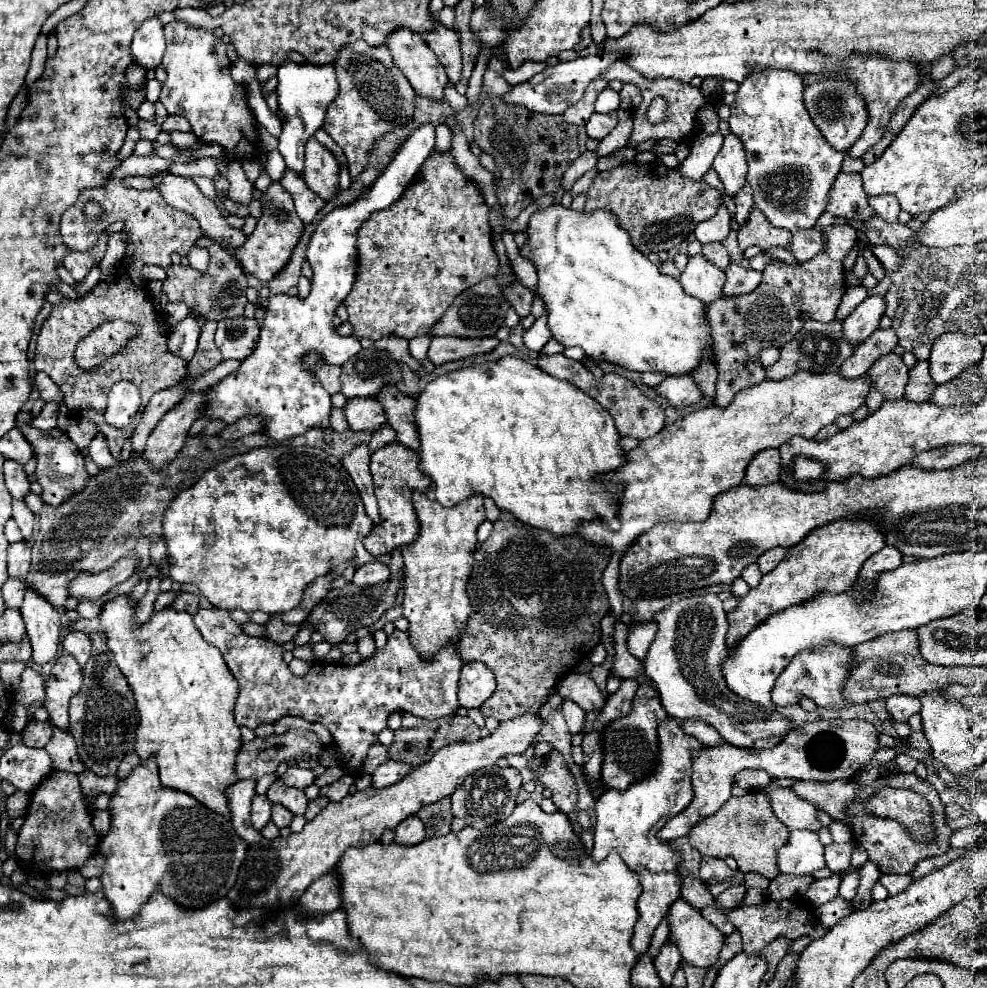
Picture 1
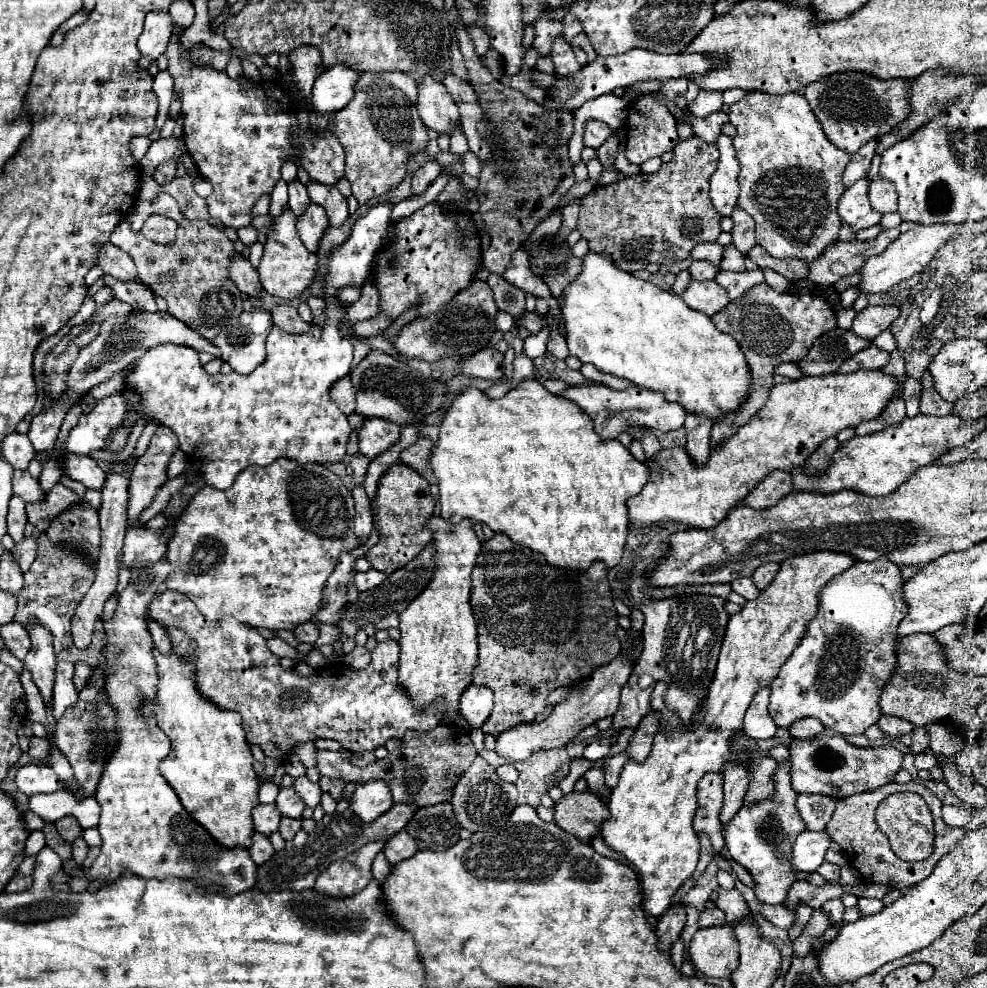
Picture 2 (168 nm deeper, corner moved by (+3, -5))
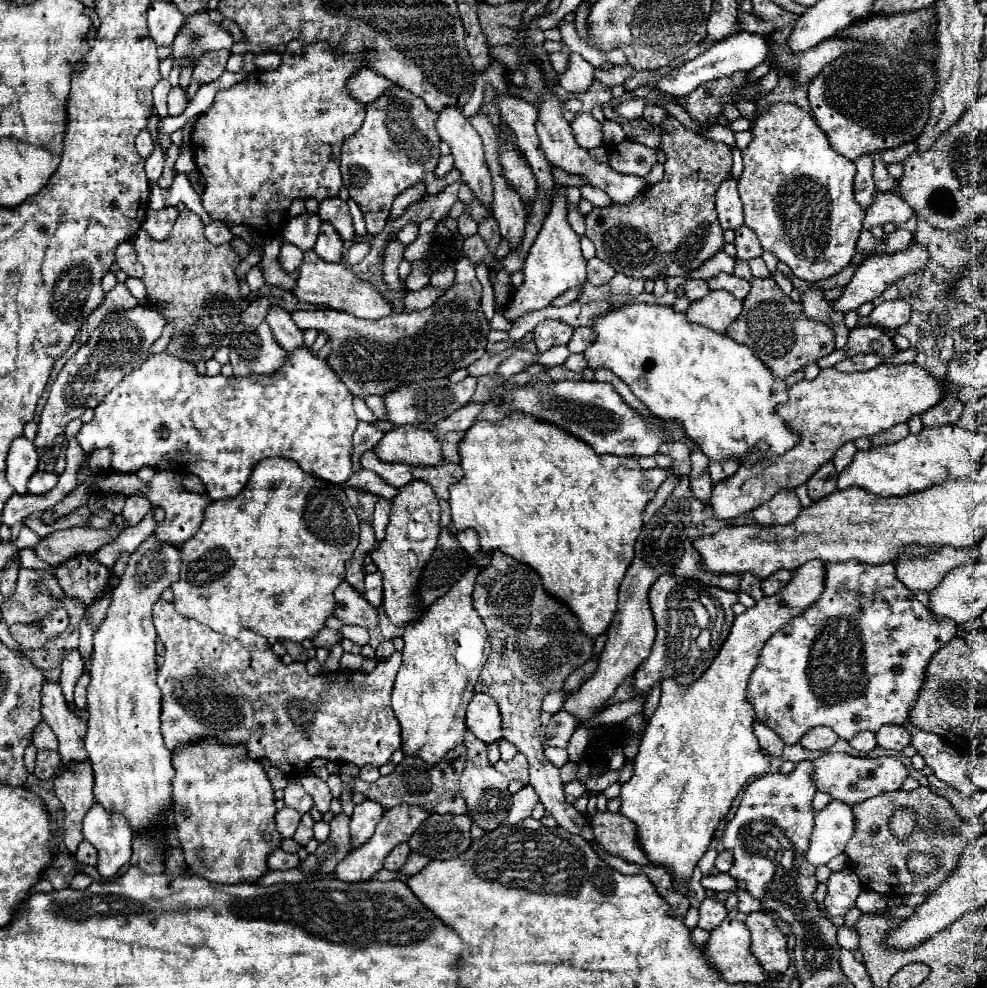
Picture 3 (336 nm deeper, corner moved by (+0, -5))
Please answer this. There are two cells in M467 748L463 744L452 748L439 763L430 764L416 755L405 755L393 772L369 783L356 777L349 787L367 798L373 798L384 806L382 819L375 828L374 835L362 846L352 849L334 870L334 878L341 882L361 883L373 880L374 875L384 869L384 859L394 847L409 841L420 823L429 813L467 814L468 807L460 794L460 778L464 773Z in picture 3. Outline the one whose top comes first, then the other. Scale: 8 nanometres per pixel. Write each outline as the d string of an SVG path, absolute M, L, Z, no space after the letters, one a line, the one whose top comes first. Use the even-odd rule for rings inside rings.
M463 744L449 750L436 764L430 764L416 755L405 755L391 774L381 776L373 784L356 777L351 780L349 787L353 792L360 792L367 798L373 798L385 809L400 805L414 805L424 808L428 813L467 814L468 807L459 789L466 760L467 748Z
M400 805L395 808L385 809L382 819L375 828L374 835L362 846L352 849L344 860L340 861L334 870L334 878L341 882L361 883L373 880L374 875L384 869L384 859L394 847L409 841L414 831L420 827L420 823L427 819L428 811L414 805Z

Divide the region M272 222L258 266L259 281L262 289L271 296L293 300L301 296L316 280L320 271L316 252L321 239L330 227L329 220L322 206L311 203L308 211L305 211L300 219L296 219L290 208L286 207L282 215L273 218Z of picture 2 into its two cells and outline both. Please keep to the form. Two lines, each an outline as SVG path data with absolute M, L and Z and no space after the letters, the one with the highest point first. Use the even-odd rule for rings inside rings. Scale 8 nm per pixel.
M314 203L309 204L308 211L305 211L296 223L297 233L303 245L312 253L317 252L321 239L329 227L325 209Z
M290 208L273 218L272 228L267 235L264 244L264 252L258 266L259 281L263 290L271 296L293 300L297 298L315 282L320 271L318 256L309 252L303 245L296 229L297 219Z

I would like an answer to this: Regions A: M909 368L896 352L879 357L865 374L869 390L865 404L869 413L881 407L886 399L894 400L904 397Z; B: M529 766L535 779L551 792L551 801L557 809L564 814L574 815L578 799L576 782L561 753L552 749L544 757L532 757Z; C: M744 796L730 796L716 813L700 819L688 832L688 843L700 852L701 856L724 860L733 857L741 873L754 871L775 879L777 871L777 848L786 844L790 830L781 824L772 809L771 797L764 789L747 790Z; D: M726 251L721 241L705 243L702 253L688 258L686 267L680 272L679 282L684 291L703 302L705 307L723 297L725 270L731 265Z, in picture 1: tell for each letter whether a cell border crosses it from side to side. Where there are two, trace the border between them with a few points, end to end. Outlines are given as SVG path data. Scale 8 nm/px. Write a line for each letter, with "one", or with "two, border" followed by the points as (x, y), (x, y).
A: one
B: one
C: one
D: two, border (702, 253), (706, 258), (724, 270)

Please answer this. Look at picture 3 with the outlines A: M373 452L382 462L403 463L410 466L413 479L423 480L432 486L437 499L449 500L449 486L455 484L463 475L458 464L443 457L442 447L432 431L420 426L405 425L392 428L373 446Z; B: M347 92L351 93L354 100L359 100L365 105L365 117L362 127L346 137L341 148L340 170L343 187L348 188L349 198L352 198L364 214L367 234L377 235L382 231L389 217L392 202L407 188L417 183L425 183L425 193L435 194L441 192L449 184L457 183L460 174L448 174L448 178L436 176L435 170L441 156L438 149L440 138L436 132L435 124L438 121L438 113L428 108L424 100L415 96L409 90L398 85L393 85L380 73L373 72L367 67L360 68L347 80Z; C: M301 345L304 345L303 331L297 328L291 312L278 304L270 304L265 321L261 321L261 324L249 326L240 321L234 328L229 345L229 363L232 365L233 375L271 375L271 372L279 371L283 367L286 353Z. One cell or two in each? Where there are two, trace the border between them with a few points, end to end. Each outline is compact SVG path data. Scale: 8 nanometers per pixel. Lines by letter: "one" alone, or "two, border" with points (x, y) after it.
A: two, border (443, 457), (435, 466), (411, 467)
B: two, border (393, 85), (369, 103), (364, 104)
C: two, border (265, 320), (275, 341), (287, 352)

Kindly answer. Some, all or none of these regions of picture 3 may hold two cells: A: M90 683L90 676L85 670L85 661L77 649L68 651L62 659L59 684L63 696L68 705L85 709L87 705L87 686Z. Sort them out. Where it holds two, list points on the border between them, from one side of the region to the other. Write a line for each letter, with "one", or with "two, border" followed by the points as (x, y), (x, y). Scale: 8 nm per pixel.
A: two, border (86, 670), (75, 683), (72, 693), (72, 705)

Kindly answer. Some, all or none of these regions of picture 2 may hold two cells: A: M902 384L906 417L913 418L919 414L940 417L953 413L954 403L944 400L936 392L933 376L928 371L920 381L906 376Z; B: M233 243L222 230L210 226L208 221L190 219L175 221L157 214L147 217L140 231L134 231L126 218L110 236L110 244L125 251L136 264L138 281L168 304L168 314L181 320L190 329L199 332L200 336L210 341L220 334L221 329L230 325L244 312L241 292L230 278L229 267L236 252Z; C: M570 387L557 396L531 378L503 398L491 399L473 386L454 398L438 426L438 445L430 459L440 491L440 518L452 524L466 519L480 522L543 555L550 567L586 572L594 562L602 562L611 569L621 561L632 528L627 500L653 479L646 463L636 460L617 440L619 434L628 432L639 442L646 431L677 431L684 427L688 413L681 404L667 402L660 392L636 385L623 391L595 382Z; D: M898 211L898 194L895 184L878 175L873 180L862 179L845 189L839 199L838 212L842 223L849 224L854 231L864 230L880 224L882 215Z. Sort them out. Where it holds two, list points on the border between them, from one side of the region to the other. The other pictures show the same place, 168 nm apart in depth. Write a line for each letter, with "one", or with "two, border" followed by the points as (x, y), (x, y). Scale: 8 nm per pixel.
A: two, border (920, 380), (920, 397), (920, 413)
B: two, border (176, 221), (176, 232), (171, 243), (165, 244), (153, 241), (140, 230)
C: two, border (558, 395), (570, 399), (590, 421), (592, 429), (603, 439), (616, 440)
D: two, border (869, 180), (869, 203), (882, 214)

